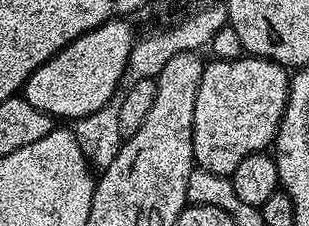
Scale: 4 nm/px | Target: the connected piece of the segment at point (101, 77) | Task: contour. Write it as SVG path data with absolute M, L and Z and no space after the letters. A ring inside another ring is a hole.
M124 18L113 19L80 35L58 55L52 55L42 67L29 74L23 88L24 99L43 113L69 121L85 118L107 105L122 86L121 78L126 78L129 54L135 42L135 34L125 23L128 22Z

